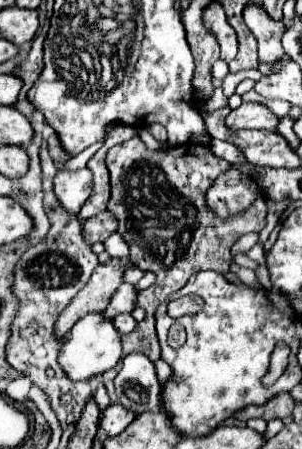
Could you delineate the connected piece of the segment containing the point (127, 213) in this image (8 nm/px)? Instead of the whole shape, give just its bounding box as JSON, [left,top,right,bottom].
[106,137,268,361]

